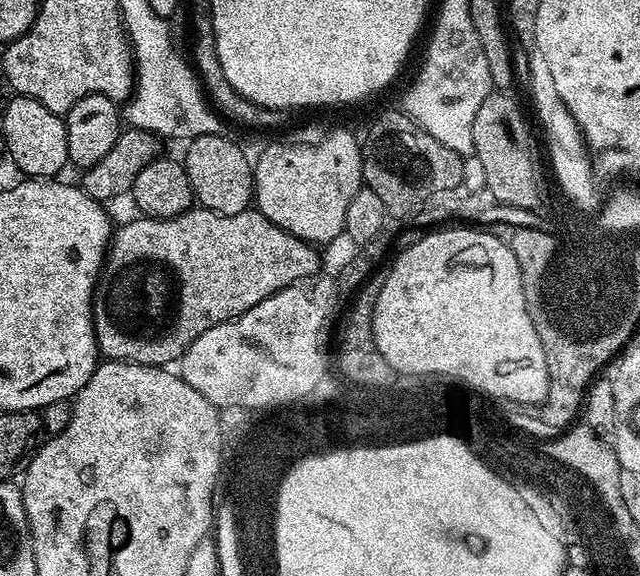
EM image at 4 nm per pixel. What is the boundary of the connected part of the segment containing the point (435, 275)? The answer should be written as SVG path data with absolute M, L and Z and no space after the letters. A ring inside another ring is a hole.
M434 228L430 231L431 234L426 234L423 238L418 238L394 263L390 266L390 271L385 271L382 287L380 288L380 296L376 296L376 308L374 309L374 323L372 324L372 330L374 331L374 343L376 348L380 348L386 353L386 357L390 357L394 362L394 365L402 366L403 368L432 368L435 372L448 372L457 376L458 381L462 382L468 380L472 390L478 391L482 396L489 396L491 399L494 398L507 398L510 402L519 402L522 408L530 408L526 406L537 407L539 404L545 402L548 396L548 366L545 364L544 348L542 347L540 336L537 335L536 328L532 326L532 320L528 316L528 308L525 304L524 288L521 287L521 270L516 264L516 256L512 256L512 252L507 248L504 243L499 240L496 236L492 236L485 229L483 230L436 230L440 228Z

